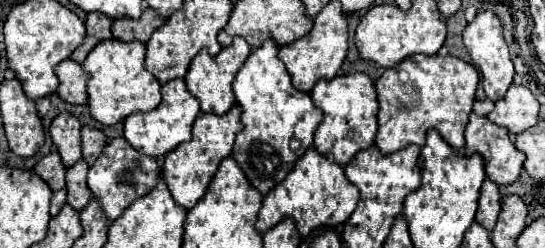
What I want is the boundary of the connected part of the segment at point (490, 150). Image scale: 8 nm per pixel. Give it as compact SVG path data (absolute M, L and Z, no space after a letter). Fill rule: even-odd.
M469 116L469 124L465 130L465 156L479 154L485 162L485 174L497 186L513 184L519 178L523 168L523 154L513 146L505 128L489 122L487 116Z

